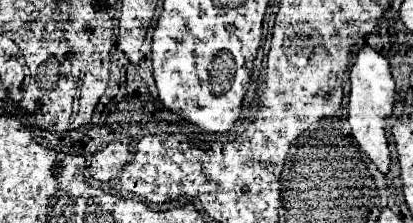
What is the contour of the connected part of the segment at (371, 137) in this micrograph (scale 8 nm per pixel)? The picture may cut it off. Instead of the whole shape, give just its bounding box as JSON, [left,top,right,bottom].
[348,47,396,175]

